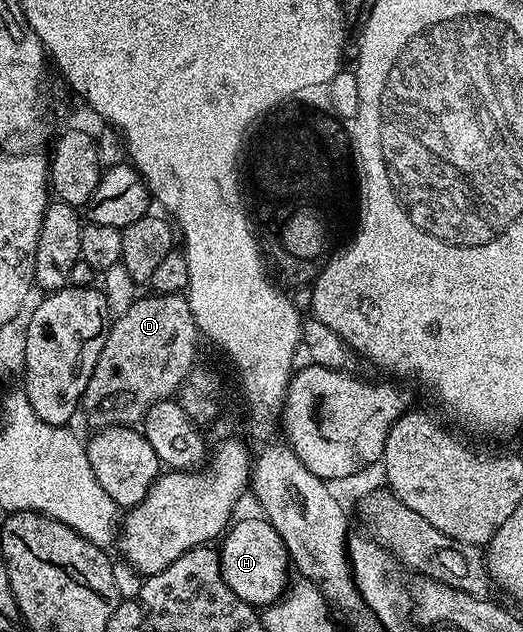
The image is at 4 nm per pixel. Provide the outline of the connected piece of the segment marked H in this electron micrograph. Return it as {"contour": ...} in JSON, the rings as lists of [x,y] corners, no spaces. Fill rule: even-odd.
{"contour":[[[263,517],[238,519],[224,531],[218,543],[222,577],[226,581],[226,585],[230,585],[230,593],[242,597],[242,601],[246,601],[254,608],[263,609],[275,603],[287,590],[290,581],[290,578],[288,579],[288,571],[290,572],[288,550],[282,537],[278,537],[278,529],[274,529],[274,525],[270,525],[267,519]]]}

